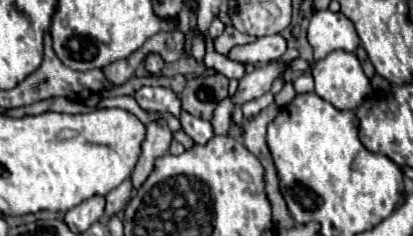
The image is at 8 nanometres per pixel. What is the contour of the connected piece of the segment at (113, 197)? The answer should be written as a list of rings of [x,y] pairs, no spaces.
[[[126,179],[124,183],[120,183],[116,189],[112,189],[106,195],[106,215],[114,215],[114,213],[122,211],[130,197],[132,197],[132,181]]]

